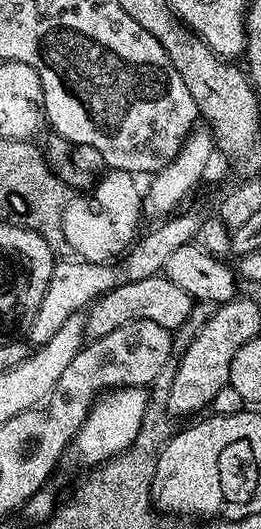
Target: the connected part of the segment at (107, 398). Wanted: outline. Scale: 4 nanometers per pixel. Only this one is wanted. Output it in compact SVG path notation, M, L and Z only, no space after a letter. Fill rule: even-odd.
M127 386L121 390L109 390L92 403L91 412L70 443L71 453L76 453L76 458L82 465L95 468L102 462L108 462L136 439L150 405L148 393L145 387Z

